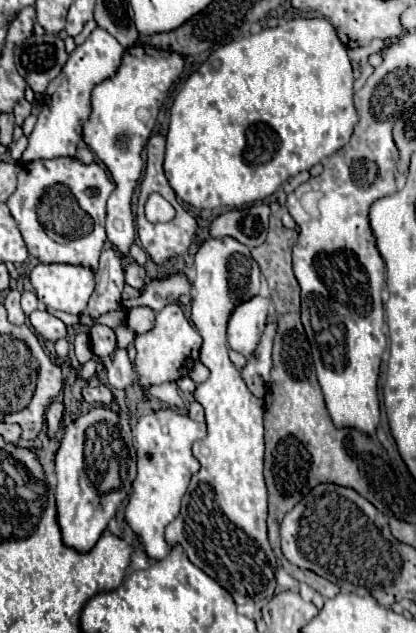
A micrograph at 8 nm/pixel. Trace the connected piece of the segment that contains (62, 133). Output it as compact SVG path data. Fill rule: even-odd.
M96 28L92 34L84 40L84 44L76 46L76 50L70 54L68 62L62 66L62 72L58 78L54 78L44 94L44 102L38 114L38 122L28 136L28 146L22 154L22 162L32 162L40 158L60 158L60 156L74 156L76 146L82 138L84 122L90 118L90 94L92 88L112 78L121 64L123 53L118 40L102 30Z

